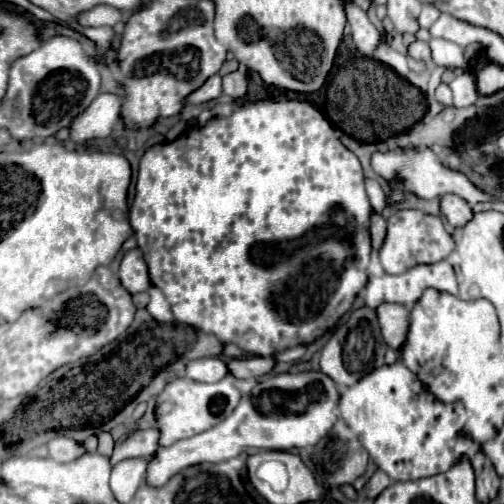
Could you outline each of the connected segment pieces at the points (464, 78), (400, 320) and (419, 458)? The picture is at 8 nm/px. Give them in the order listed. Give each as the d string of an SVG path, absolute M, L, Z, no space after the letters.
M463 72L461 76L455 76L453 82L449 84L453 90L453 106L471 106L479 98L475 76L471 72Z
M383 302L375 308L375 312L377 312L381 334L383 334L383 340L387 342L387 346L391 346L395 350L399 346L403 346L407 328L409 328L409 310L401 304Z
M401 362L381 366L363 376L355 386L341 388L337 410L371 460L393 482L447 472L471 446L471 438L457 436L469 418L463 404L439 402Z

